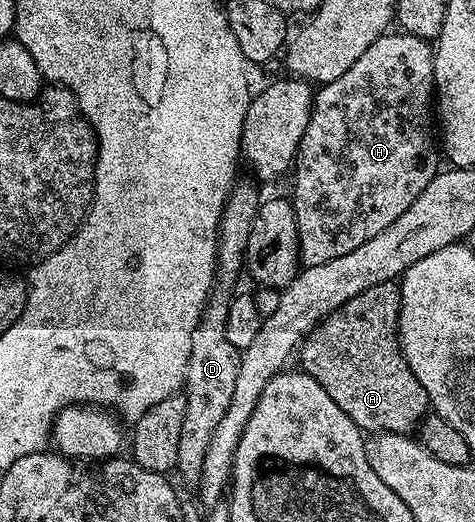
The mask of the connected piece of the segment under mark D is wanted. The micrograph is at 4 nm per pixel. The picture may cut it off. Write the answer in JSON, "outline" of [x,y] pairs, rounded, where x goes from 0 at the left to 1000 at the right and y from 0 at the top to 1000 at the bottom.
{"outline":[[[505,345],[486,356],[486,368],[478,374],[478,387],[469,393],[457,467],[453,471],[453,506],[457,510],[459,552],[436,571],[427,588],[427,603],[421,607],[415,626],[406,634],[406,657],[398,680],[398,703],[389,724],[389,810],[381,814],[381,849],[373,856],[373,906],[402,925],[417,923],[423,891],[432,887],[432,868],[440,864],[440,849],[448,841],[448,830],[457,826],[457,814],[482,787],[482,770],[491,764],[491,747],[499,736],[499,711],[507,690],[505,670],[474,649],[474,603],[486,579],[488,563],[474,556],[501,534],[503,523],[516,515],[516,487],[524,443],[518,433],[533,412],[541,412],[549,372],[526,354],[524,349]]]}

